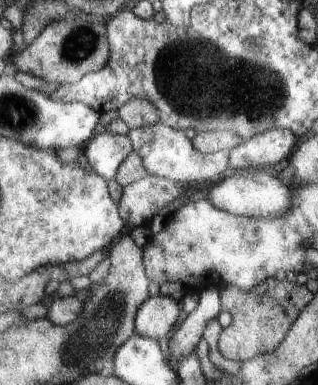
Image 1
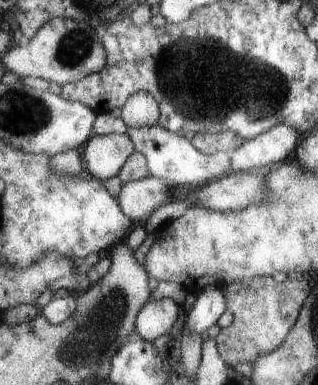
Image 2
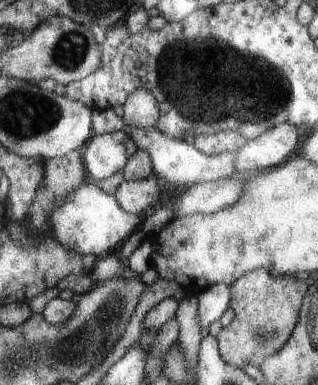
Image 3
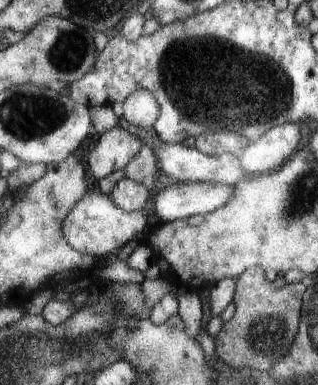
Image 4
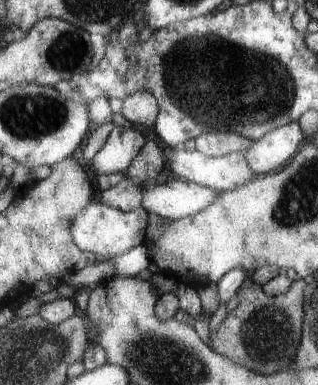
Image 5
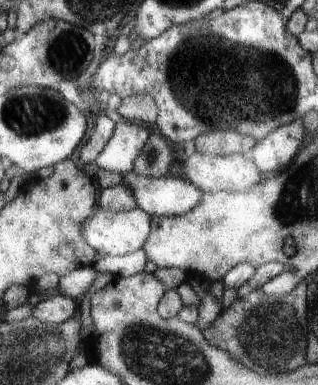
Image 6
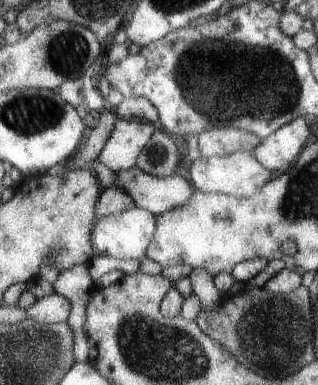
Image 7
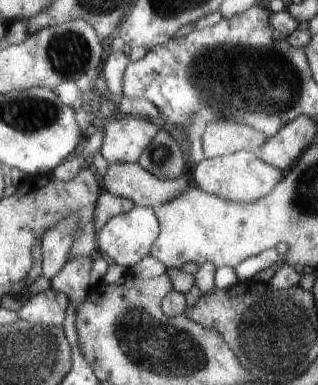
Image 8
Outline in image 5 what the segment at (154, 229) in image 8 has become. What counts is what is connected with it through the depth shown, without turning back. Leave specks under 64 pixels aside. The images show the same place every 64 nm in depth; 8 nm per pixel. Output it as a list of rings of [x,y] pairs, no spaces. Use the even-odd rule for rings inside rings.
[[[91,198],[89,206],[77,214],[71,222],[71,232],[73,232],[73,242],[77,244],[79,250],[95,254],[99,260],[115,260],[121,258],[123,254],[129,254],[135,246],[145,246],[149,238],[149,216],[151,212],[141,206],[133,212],[123,212],[111,204],[107,204],[103,198]]]

